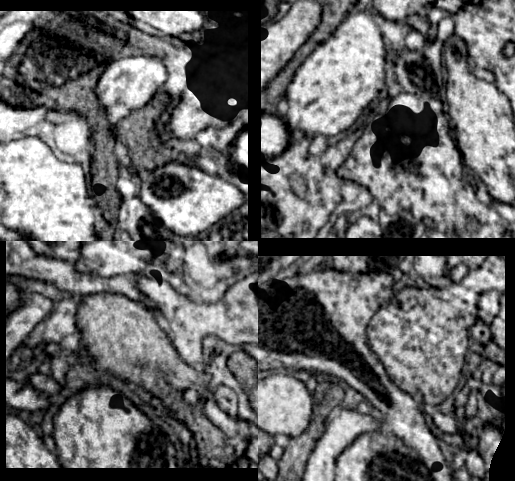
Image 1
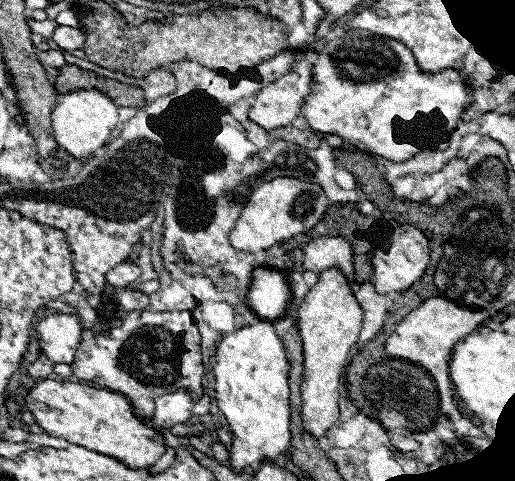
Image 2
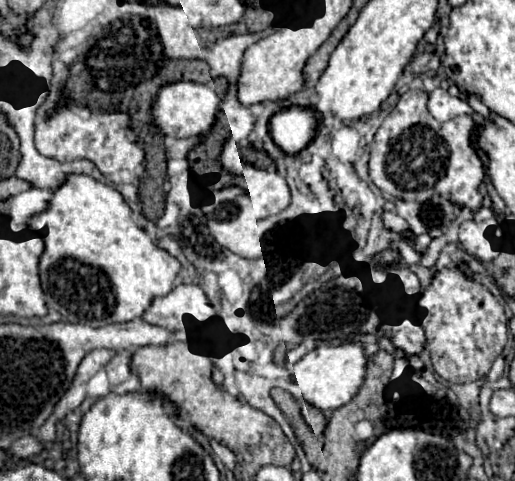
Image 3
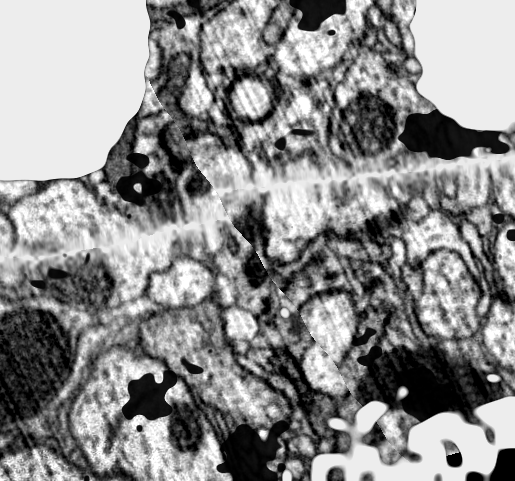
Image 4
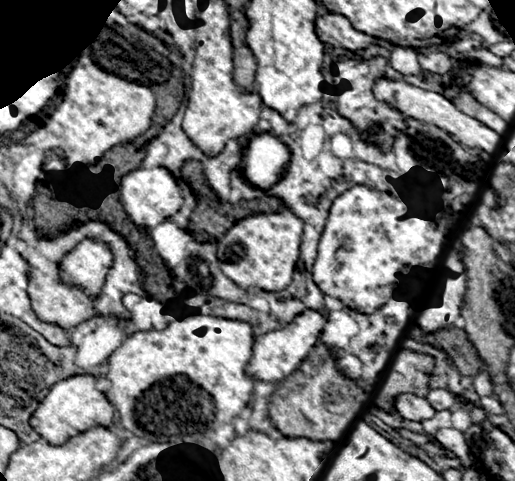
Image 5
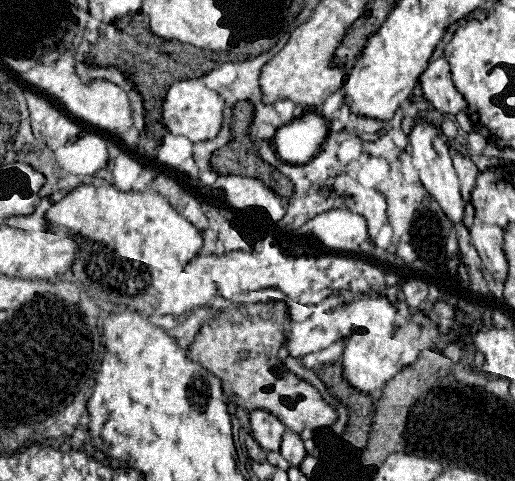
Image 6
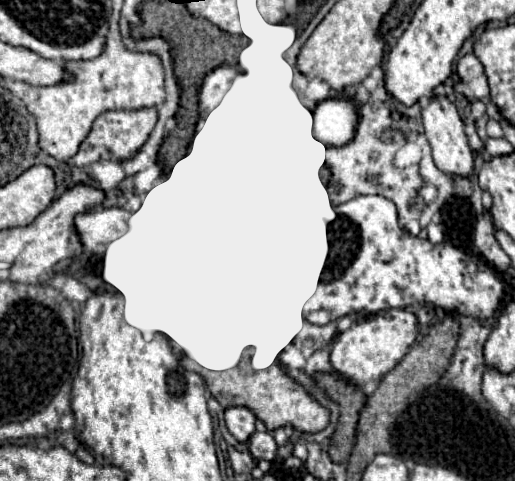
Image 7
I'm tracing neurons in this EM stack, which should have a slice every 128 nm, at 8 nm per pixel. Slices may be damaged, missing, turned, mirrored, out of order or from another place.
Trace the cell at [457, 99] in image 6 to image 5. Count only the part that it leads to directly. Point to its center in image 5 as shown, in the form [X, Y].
[336, 28]

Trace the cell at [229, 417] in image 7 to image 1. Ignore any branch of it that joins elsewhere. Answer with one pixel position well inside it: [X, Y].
[257, 450]

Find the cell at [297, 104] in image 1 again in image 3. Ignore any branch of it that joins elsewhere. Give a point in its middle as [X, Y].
[363, 73]

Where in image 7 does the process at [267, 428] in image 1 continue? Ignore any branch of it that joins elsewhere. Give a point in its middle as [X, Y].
[370, 348]

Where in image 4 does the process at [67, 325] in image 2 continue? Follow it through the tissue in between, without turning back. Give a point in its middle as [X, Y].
[474, 189]

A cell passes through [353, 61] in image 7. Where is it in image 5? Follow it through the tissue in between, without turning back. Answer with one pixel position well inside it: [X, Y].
[219, 111]

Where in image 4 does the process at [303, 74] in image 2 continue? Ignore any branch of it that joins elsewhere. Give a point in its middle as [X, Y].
[188, 284]

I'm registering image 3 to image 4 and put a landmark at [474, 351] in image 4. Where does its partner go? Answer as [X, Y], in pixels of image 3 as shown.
[491, 390]

